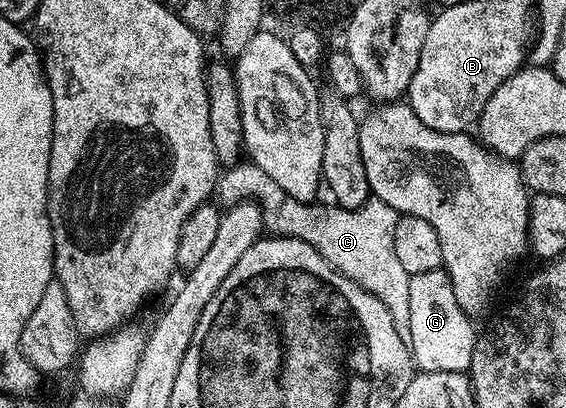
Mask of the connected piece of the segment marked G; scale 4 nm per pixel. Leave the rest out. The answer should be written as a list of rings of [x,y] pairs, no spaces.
[[[437,270],[415,273],[409,279],[411,306],[411,339],[407,343],[413,364],[420,372],[455,371],[465,373],[471,363],[477,342],[474,323],[455,299],[454,288],[447,274]]]

